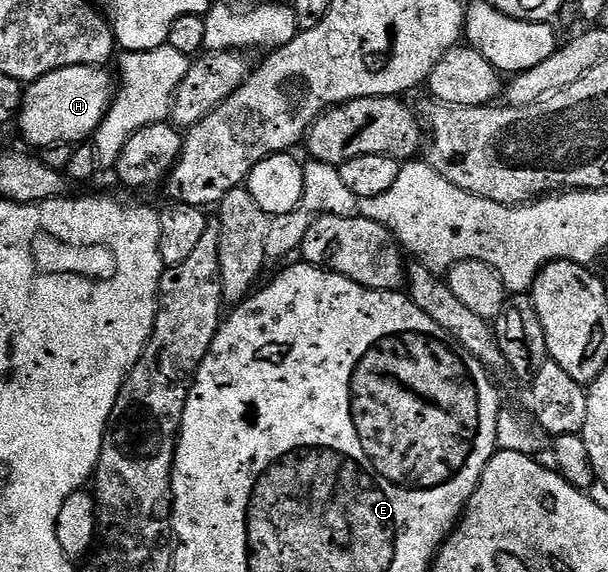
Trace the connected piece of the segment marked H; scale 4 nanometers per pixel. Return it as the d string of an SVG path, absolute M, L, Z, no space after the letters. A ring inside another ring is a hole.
M65 67L56 69L26 87L22 112L18 114L16 127L34 146L34 149L68 143L82 145L97 131L100 121L108 113L116 94L116 79L101 67Z

